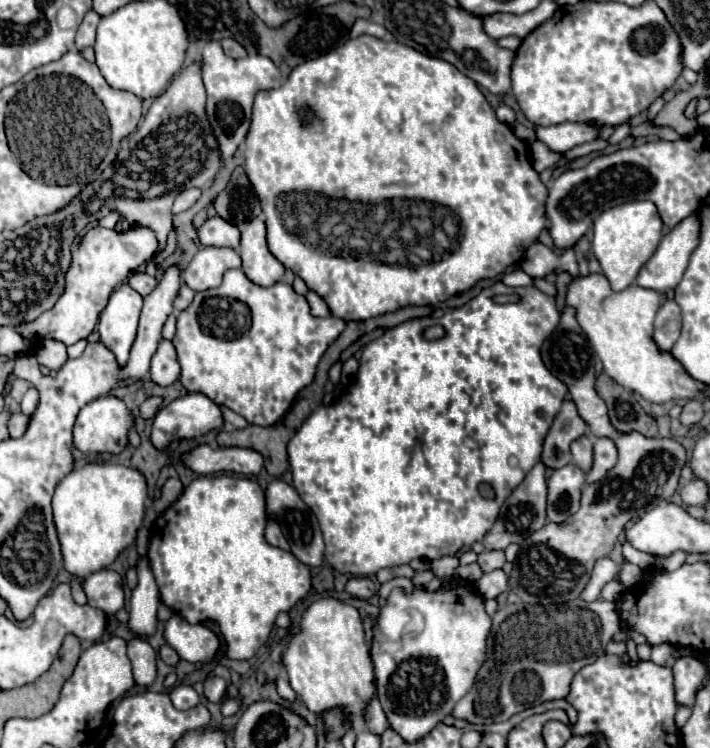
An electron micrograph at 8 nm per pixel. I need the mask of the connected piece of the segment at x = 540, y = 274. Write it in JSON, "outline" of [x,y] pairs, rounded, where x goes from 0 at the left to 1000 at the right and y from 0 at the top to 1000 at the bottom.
{"outline":[[[755,324],[744,332],[732,356],[751,373],[766,372],[782,362],[797,362],[806,372],[814,372],[817,368],[811,353],[811,337],[806,332],[794,334],[792,340],[783,340],[777,332],[772,332],[762,324]]]}

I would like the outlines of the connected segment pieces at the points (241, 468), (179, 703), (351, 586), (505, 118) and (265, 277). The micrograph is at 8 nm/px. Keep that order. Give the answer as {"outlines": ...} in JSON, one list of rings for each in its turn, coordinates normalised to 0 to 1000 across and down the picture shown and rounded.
{"outlines":[[[[279,594],[273,602],[254,610],[256,620],[276,634],[301,634],[301,631],[332,631],[332,634],[363,634],[369,628],[369,610],[352,599],[313,599],[296,594]]],[[[245,917],[239,925],[239,936],[251,949],[268,949],[282,939],[282,930],[270,917]]],[[[493,773],[487,781],[487,791],[501,799],[524,799],[530,794],[530,778],[524,773]]],[[[704,136],[701,142],[699,142],[699,155],[701,155],[701,160],[704,163],[713,163],[713,166],[724,166],[724,147],[718,144],[718,142],[713,142],[710,136]]],[[[358,291],[341,307],[341,361],[363,382],[383,382],[397,374],[400,353],[394,353],[375,326],[375,299],[366,291]]]]}

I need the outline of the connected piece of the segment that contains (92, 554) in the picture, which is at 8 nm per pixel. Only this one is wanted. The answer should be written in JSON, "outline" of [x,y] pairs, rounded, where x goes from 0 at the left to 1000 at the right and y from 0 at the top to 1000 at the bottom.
{"outline":[[[124,618],[104,626],[85,642],[73,666],[90,759],[101,770],[118,773],[155,757],[163,743],[192,722],[192,711],[203,693],[203,671],[206,642],[189,626],[161,618]]]}

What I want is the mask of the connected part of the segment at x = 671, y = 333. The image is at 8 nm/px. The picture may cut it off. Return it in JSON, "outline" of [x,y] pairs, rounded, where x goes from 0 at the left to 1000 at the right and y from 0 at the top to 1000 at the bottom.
{"outline":[[[935,401],[924,422],[921,455],[932,468],[946,468],[955,449],[958,449],[958,409],[949,401]]]}

